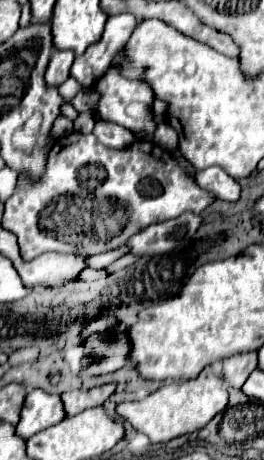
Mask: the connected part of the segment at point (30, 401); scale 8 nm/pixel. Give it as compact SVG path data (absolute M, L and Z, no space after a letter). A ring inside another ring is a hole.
M34 389L28 393L24 401L20 423L16 425L16 433L24 439L30 439L42 429L60 423L64 417L66 411L60 401L60 395L50 395L42 389Z

